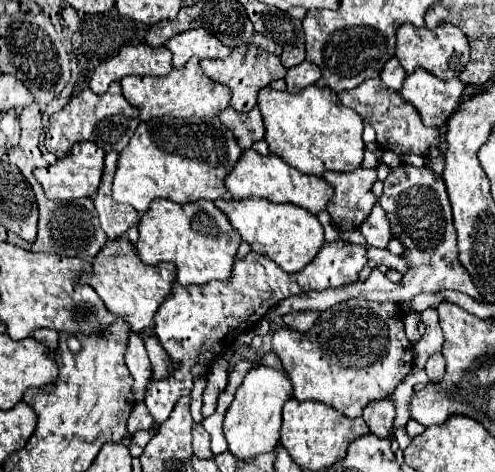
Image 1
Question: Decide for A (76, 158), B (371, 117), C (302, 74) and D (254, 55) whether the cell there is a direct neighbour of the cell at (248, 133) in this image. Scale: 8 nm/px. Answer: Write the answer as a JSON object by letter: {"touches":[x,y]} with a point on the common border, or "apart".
{"A":"apart","B":"apart","C":"apart","D":{"touches":[239,111]}}

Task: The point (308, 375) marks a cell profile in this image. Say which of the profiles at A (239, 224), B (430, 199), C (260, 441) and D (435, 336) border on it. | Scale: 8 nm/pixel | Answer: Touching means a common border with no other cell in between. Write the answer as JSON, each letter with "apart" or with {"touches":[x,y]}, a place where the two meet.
{"A":"apart","B":{"touches":[362,299]},"C":{"touches":[290,383]},"D":{"touches":[413,355]}}

